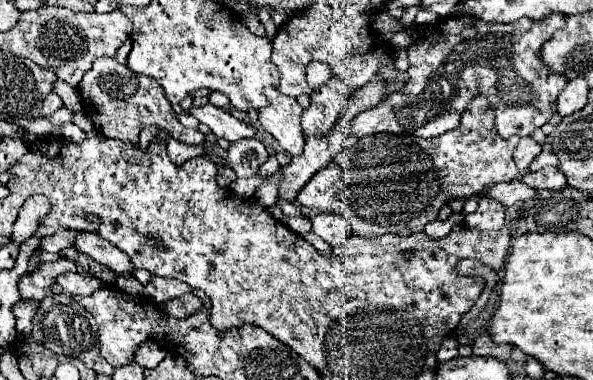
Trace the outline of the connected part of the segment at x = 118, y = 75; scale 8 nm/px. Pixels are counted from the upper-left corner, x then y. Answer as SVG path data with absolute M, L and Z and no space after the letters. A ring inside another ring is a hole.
M116 58L94 60L92 70L88 70L80 82L80 96L84 102L84 110L88 110L96 130L102 132L106 138L118 138L128 144L138 144L138 136L144 126L158 126L178 142L192 146L204 144L204 134L198 128L190 130L180 124L180 120L172 110L172 104L164 96L164 88L160 88L160 84L154 78L132 72ZM110 92L132 92L132 94L126 98L114 98L110 96Z

